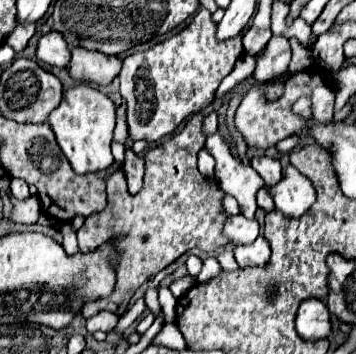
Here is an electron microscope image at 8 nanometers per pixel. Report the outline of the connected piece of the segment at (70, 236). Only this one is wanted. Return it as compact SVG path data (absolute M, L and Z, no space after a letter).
M61 224L61 232L63 232L63 250L67 256L73 256L79 252L77 248L77 236L71 230L71 224Z

